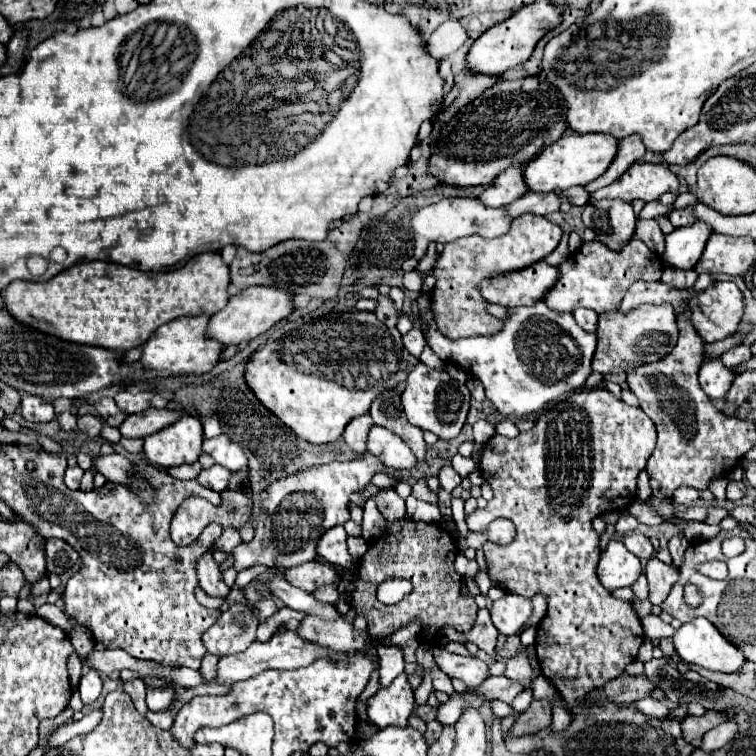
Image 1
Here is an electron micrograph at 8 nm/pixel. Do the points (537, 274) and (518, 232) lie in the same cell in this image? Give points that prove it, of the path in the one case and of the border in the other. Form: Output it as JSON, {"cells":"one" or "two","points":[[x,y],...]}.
{"cells":"two","points":[[482,285],[486,280],[492,280],[493,277],[521,272],[529,268],[529,265],[545,260]]}

